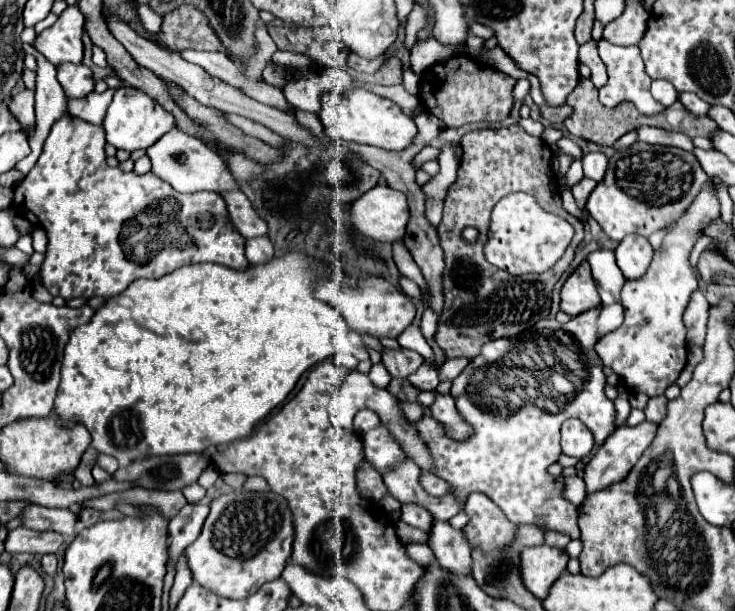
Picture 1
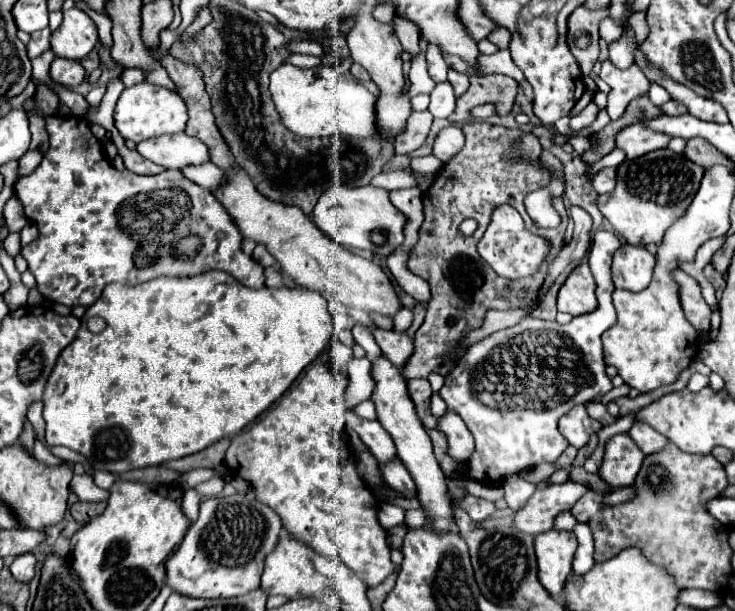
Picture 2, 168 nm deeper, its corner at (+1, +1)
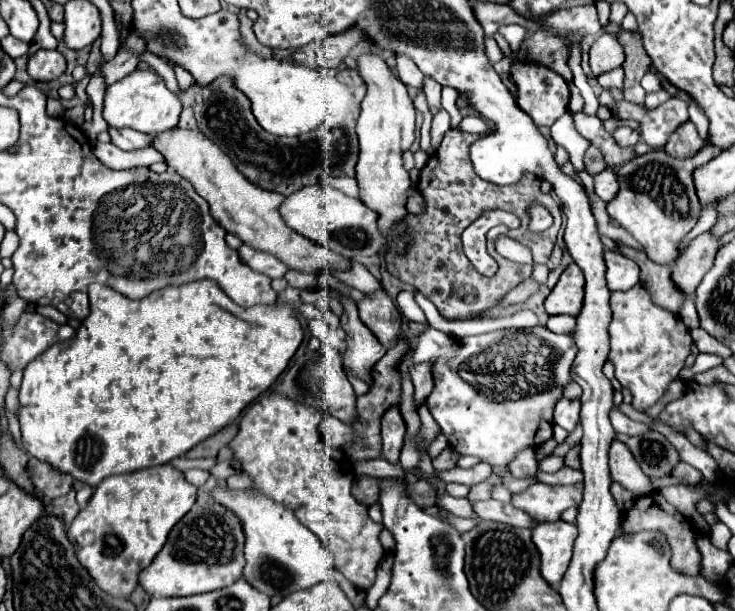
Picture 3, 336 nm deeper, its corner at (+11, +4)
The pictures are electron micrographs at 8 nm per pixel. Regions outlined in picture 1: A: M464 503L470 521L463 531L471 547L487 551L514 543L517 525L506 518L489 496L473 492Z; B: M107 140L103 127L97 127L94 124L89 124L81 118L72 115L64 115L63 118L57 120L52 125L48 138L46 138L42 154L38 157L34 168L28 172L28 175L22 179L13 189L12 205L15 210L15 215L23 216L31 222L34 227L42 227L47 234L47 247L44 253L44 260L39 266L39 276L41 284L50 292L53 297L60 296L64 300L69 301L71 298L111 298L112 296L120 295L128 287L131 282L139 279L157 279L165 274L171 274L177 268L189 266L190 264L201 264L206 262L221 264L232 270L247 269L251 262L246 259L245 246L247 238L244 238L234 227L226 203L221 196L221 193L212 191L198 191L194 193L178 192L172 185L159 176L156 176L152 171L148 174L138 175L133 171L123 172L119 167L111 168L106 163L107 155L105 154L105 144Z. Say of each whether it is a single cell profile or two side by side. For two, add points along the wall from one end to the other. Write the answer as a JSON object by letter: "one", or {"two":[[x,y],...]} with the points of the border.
{"A":"one","B":"one"}

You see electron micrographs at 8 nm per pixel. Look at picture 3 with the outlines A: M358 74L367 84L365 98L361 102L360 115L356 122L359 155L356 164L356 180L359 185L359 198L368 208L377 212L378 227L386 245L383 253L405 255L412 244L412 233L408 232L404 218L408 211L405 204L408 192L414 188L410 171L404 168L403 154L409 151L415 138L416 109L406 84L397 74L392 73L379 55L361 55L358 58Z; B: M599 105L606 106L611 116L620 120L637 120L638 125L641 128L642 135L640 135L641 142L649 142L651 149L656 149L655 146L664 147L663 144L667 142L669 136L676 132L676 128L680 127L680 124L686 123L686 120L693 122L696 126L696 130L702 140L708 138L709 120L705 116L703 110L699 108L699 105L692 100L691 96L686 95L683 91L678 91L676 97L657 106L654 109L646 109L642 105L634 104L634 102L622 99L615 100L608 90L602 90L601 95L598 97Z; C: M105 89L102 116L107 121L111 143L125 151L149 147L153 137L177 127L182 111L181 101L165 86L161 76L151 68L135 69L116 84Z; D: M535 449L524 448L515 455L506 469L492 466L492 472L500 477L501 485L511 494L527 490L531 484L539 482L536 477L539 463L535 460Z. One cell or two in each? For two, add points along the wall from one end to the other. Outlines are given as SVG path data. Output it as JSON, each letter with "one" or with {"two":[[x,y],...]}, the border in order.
{"A":"one","B":{"two":[[676,97],[682,99],[687,104],[689,119]]},"C":{"two":[[109,126],[132,127],[143,133],[153,135]]},"D":{"two":[[507,468],[517,478],[535,476]]}}

